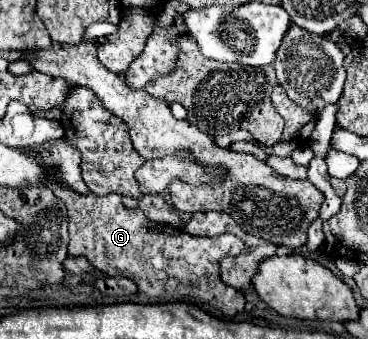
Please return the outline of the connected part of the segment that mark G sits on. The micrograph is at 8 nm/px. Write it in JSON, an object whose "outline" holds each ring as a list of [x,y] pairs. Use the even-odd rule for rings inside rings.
{"outline":[[[47,177],[47,185],[67,207],[69,257],[85,257],[103,275],[135,279],[139,291],[155,301],[183,301],[199,307],[209,305],[219,309],[225,317],[243,311],[243,293],[219,279],[219,259],[243,251],[243,241],[239,237],[191,237],[177,227],[151,223],[141,209],[125,209],[121,197],[115,193],[103,197],[93,193],[75,195],[73,191],[63,191],[63,185],[51,177]]]}

